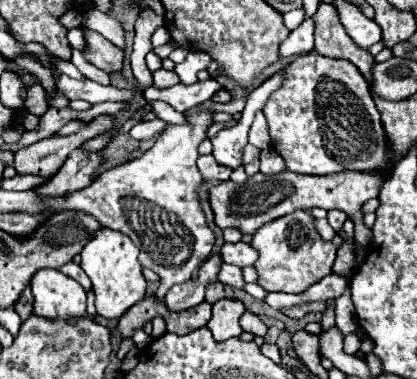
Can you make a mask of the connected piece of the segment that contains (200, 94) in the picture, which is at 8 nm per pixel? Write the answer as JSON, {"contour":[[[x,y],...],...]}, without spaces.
{"contour":[[[207,79],[207,81],[197,81],[195,85],[175,85],[171,89],[155,89],[155,87],[149,87],[143,91],[143,99],[145,101],[155,101],[155,99],[161,99],[165,103],[169,103],[175,111],[185,111],[193,105],[199,105],[207,99],[211,99],[211,95],[221,89],[219,81],[215,79]]]}

